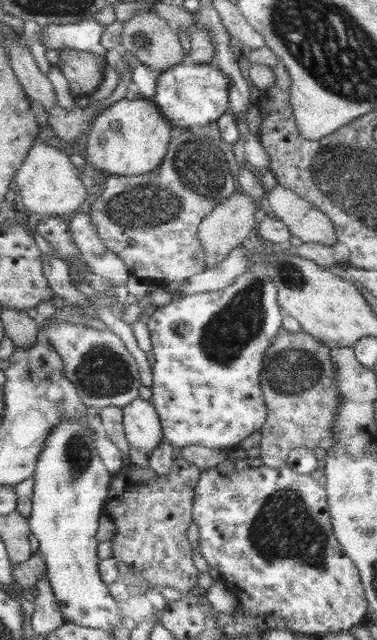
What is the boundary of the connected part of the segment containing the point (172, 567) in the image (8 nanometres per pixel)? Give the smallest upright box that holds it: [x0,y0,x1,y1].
[105,457,202,596]

